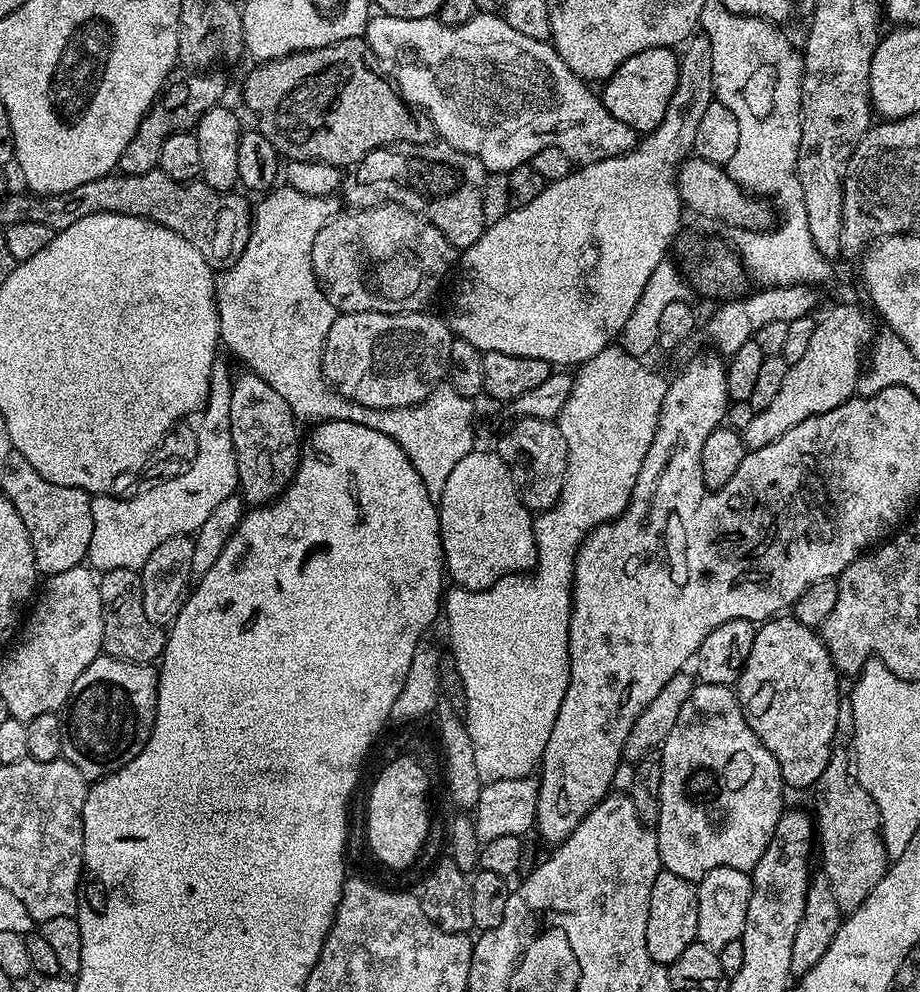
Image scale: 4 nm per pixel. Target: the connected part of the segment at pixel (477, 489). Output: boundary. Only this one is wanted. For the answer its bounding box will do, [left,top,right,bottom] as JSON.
[438,450,536,592]

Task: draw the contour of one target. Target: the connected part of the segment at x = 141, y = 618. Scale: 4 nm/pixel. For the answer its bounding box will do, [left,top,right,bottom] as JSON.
[99,568,166,664]

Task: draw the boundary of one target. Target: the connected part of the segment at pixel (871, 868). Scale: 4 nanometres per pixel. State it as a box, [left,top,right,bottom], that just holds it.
[814,699,890,913]

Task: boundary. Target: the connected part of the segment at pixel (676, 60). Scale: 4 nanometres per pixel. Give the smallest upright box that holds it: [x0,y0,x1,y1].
[603,47,680,134]

